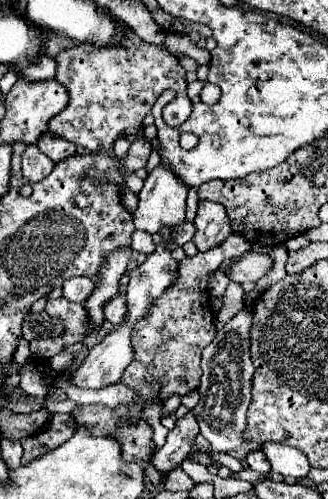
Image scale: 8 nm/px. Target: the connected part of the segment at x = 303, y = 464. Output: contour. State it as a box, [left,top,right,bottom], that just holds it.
[260,444,312,478]

